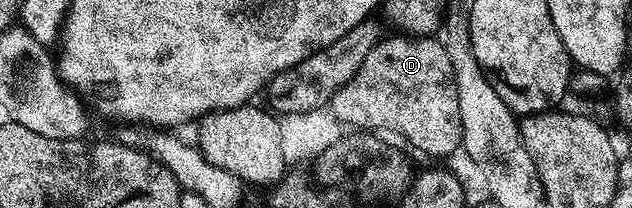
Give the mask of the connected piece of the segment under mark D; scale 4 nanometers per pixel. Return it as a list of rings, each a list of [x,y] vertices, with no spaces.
[[[392,34],[394,36],[381,38],[377,41],[370,54],[362,61],[362,66],[359,67],[358,72],[344,86],[342,86],[336,93],[334,93],[330,103],[331,110],[341,125],[350,127],[352,130],[376,130],[372,128],[385,128],[388,132],[397,132],[400,136],[405,136],[414,147],[420,152],[425,152],[428,156],[448,156],[452,151],[459,149],[462,144],[462,118],[458,114],[458,90],[456,89],[456,75],[454,69],[450,67],[450,57],[447,56],[446,50],[442,50],[439,40],[435,38],[405,38],[400,34]]]

